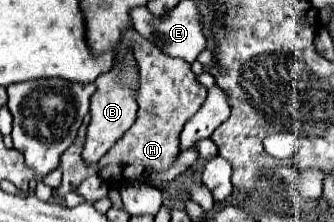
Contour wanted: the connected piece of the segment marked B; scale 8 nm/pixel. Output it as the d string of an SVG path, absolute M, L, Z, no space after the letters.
M127 53L123 63L115 59L115 65L109 73L101 75L97 81L97 93L91 99L91 123L87 127L87 141L83 147L83 161L93 165L97 163L113 145L115 141L133 125L137 117L137 103L135 103L135 89L137 89L137 67L133 55Z

